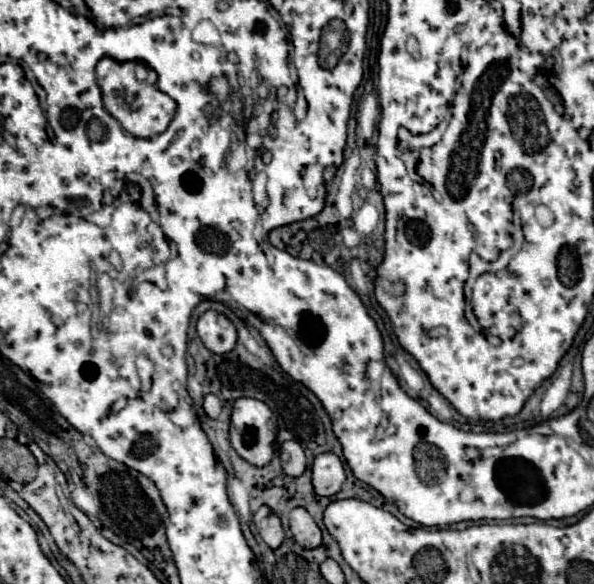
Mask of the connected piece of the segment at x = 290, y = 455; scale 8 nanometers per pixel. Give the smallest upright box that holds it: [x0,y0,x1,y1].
[279,441,307,477]

